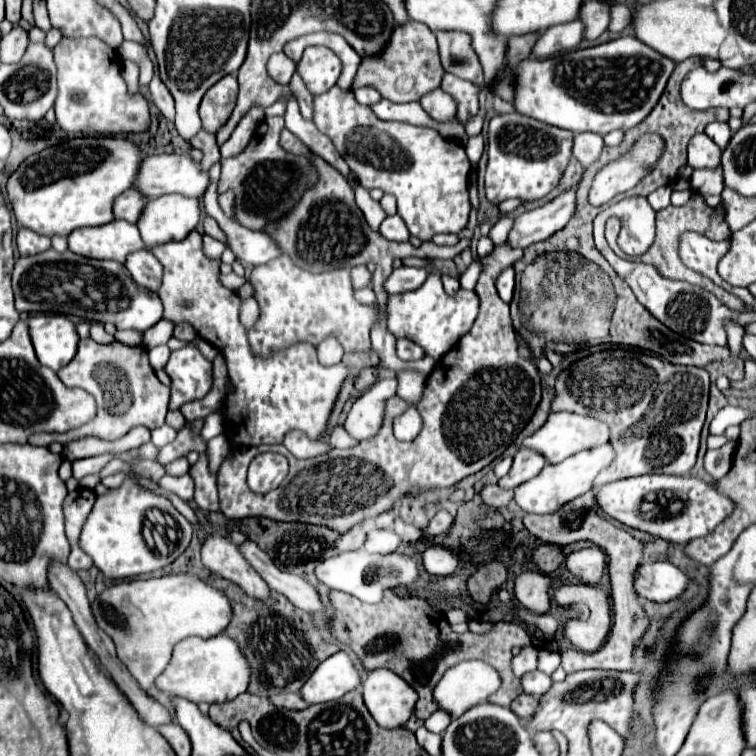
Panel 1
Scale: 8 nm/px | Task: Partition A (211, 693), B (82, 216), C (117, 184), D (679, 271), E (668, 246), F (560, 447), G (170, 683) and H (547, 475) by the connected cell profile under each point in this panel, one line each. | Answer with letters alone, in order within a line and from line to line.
A G
B C
D E
F
H

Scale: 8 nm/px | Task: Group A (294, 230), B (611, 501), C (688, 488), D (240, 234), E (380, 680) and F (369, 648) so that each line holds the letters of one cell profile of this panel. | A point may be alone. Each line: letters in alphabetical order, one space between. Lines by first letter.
A
B C
D
E
F

